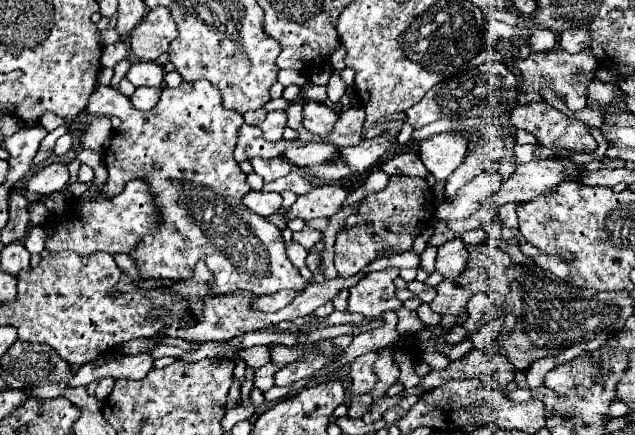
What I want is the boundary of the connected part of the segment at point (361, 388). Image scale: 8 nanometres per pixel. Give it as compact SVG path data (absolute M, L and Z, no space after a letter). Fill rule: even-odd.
M366 353L360 355L350 369L350 377L352 377L352 395L362 395L368 393L374 385L376 385L376 375L372 371L374 361L378 359L378 353Z

